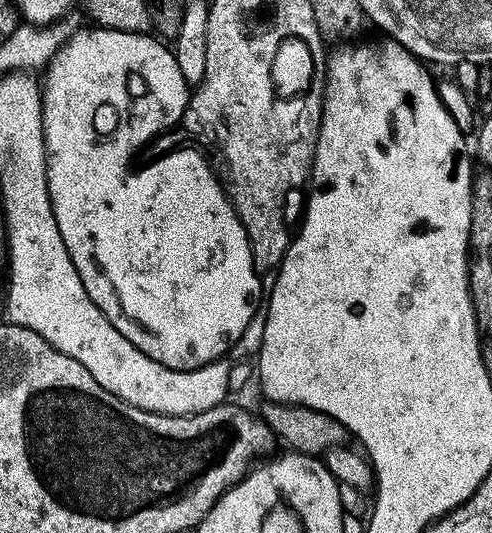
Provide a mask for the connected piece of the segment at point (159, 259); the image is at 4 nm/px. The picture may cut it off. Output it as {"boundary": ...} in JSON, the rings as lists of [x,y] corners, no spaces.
{"boundary":[[[81,28],[71,38],[64,43],[62,47],[55,52],[55,56],[51,59],[49,65],[45,67],[46,82],[42,86],[42,119],[44,120],[44,140],[46,141],[46,175],[48,176],[48,196],[52,200],[52,212],[56,216],[56,228],[60,228],[60,240],[64,240],[64,248],[68,252],[68,256],[74,265],[74,271],[80,276],[80,280],[84,284],[84,292],[88,292],[88,296],[92,300],[92,304],[96,304],[96,308],[100,308],[100,312],[110,323],[116,328],[116,332],[120,332],[120,336],[124,336],[130,343],[140,352],[144,352],[144,356],[148,356],[152,360],[156,360],[160,364],[164,364],[173,370],[195,370],[201,366],[206,366],[209,362],[219,361],[225,357],[236,340],[242,336],[250,318],[257,311],[258,304],[256,298],[260,292],[262,285],[261,278],[253,275],[250,267],[250,255],[247,249],[250,246],[250,241],[247,238],[247,232],[240,224],[240,221],[235,221],[233,210],[227,207],[227,201],[219,194],[219,187],[216,178],[213,178],[211,165],[205,157],[200,155],[186,155],[177,157],[165,163],[166,170],[152,170],[156,167],[161,167],[162,150],[154,150],[154,132],[161,129],[161,126],[169,122],[173,122],[177,118],[180,110],[188,110],[191,91],[188,89],[188,83],[184,75],[180,73],[180,64],[176,64],[176,56],[173,49],[165,41],[159,40],[157,37],[151,36],[149,33],[134,33],[132,31],[107,30],[101,28]]]}

